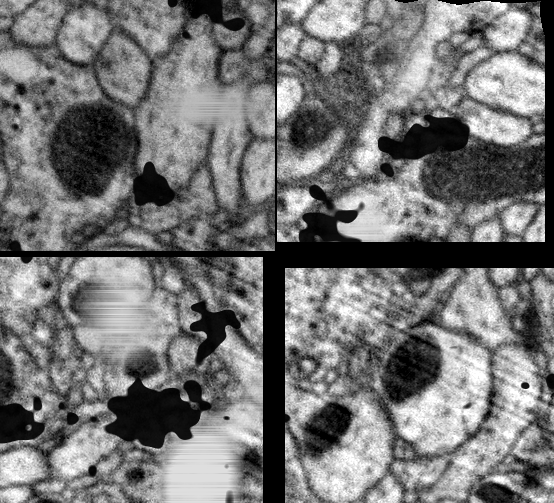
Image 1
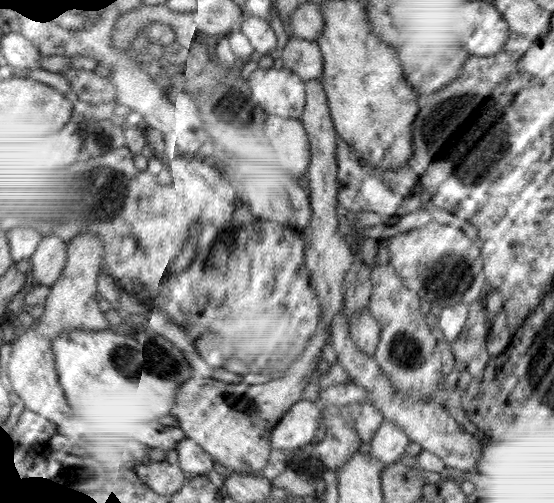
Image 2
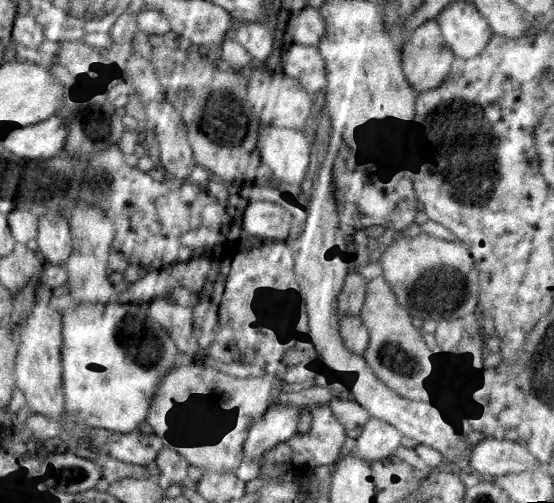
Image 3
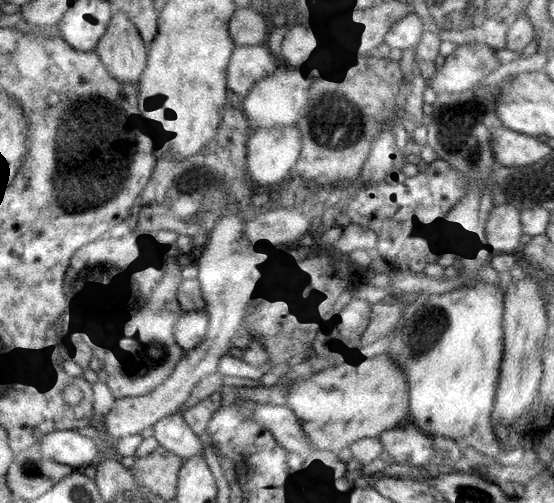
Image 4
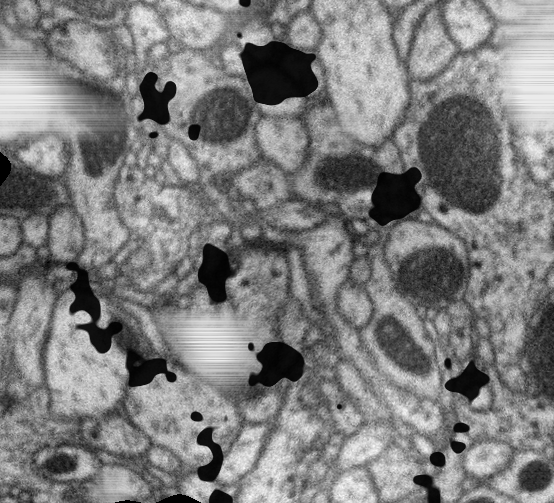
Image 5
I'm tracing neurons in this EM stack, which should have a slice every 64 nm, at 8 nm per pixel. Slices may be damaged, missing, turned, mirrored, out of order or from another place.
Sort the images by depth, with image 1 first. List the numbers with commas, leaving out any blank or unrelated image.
1, 2, 3, 4, 5

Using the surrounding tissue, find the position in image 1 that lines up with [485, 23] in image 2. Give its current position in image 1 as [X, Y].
[79, 26]

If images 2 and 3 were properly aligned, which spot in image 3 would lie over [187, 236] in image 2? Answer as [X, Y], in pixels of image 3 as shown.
[180, 244]

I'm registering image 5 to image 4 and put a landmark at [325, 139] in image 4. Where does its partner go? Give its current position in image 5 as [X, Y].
[234, 135]

